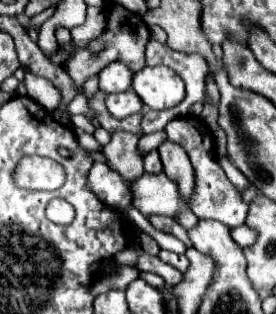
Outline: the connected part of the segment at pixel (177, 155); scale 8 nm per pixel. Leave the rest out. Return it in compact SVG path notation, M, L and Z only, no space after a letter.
M164 142L160 146L160 158L164 164L164 174L182 186L180 194L188 202L192 194L192 182L194 182L194 170L188 160L188 154L184 152L184 148L180 148L180 144Z

